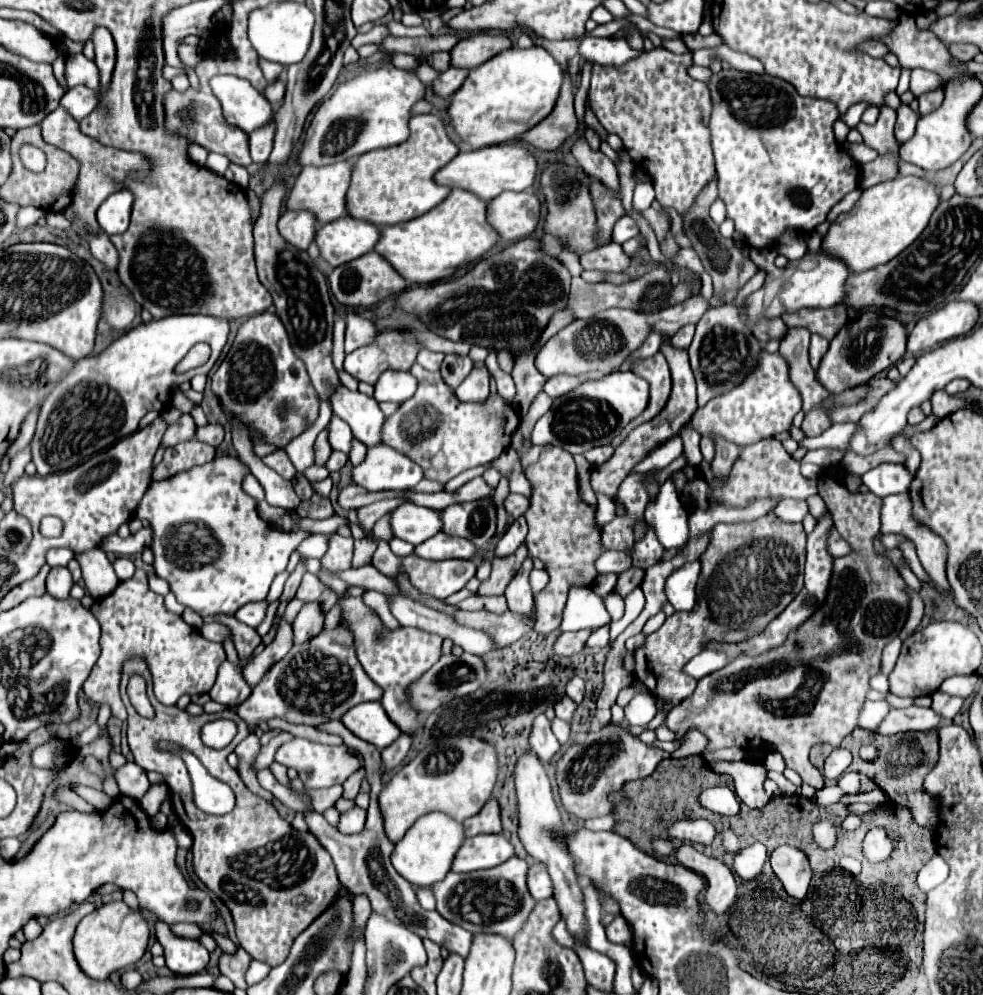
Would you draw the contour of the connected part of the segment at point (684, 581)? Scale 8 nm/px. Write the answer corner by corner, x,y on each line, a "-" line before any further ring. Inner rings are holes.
686,562
674,570
664,586
664,592
676,611
690,611
696,605
696,580
700,574
700,562

